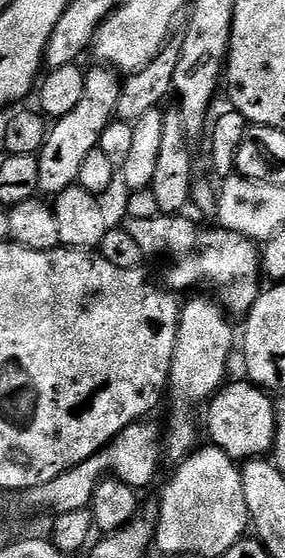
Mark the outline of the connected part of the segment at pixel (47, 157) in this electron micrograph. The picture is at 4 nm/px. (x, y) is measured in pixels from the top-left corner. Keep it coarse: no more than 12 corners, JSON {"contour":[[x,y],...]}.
{"contour":[[110,67],[85,74],[83,99],[50,124],[39,189],[78,184],[113,121],[121,86]]}

